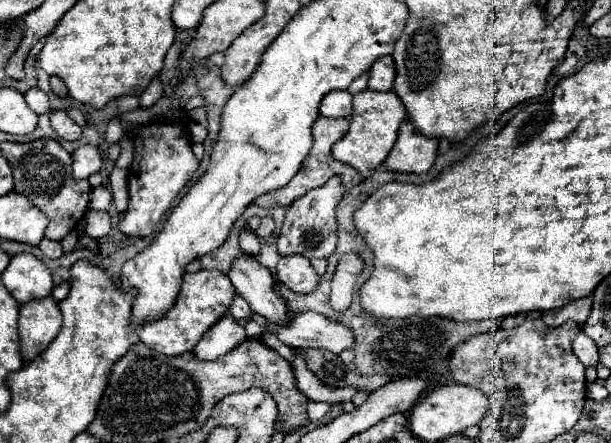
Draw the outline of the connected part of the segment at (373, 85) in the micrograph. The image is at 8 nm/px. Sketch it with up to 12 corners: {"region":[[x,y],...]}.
{"region":[[392,56],[378,58],[368,70],[368,90],[392,90]]}

